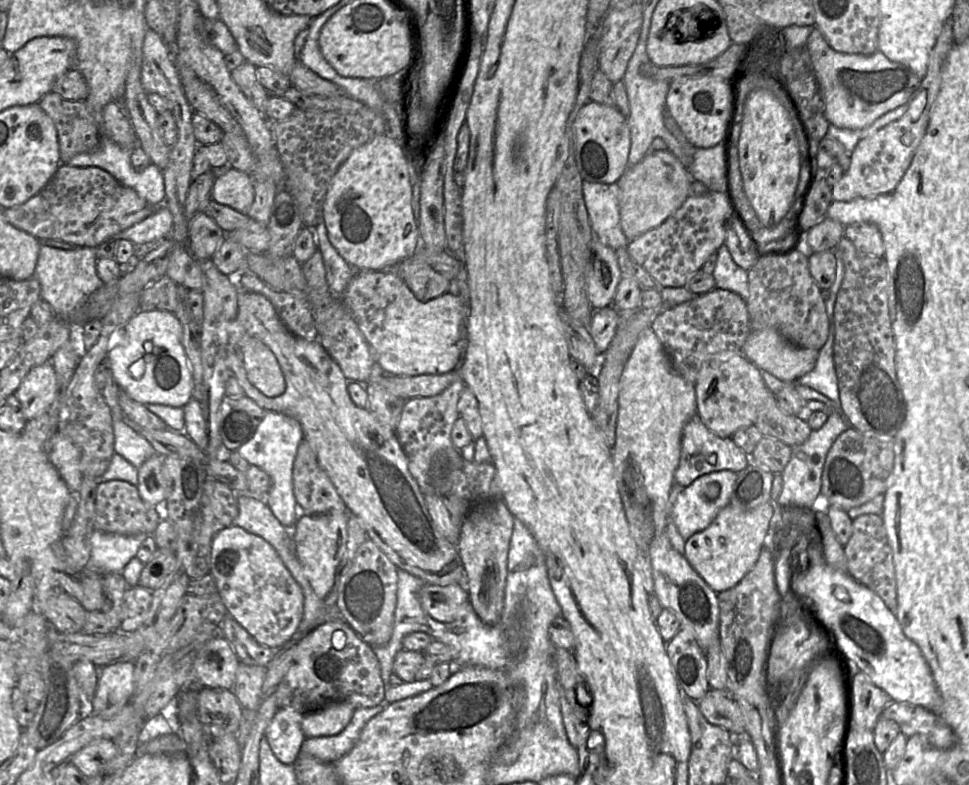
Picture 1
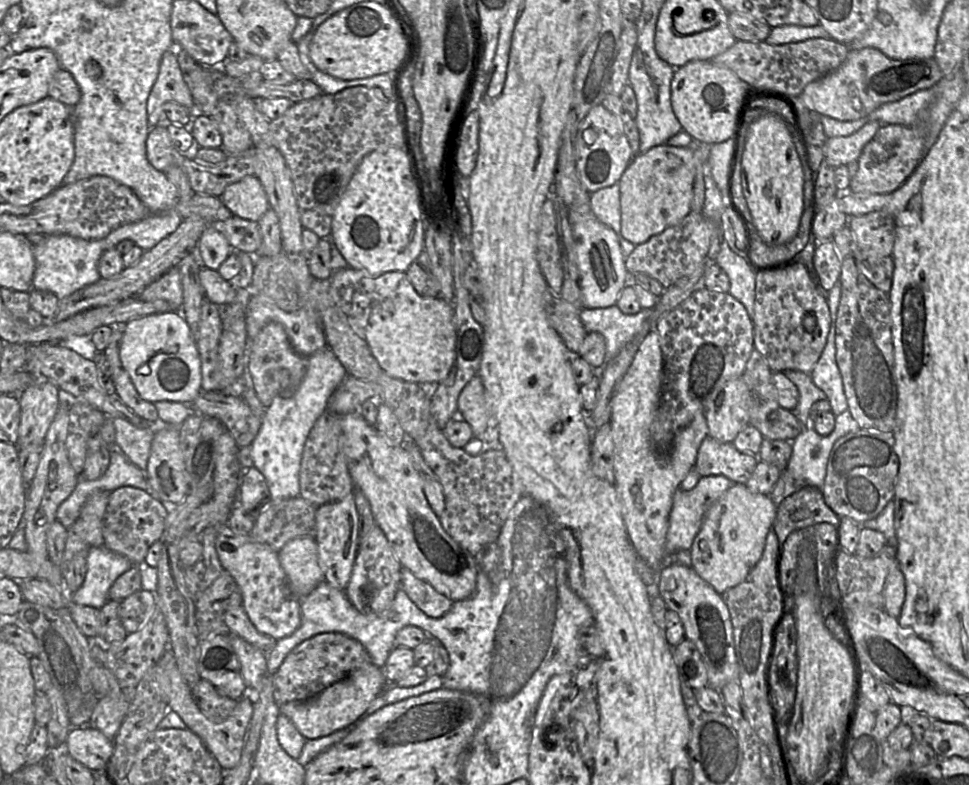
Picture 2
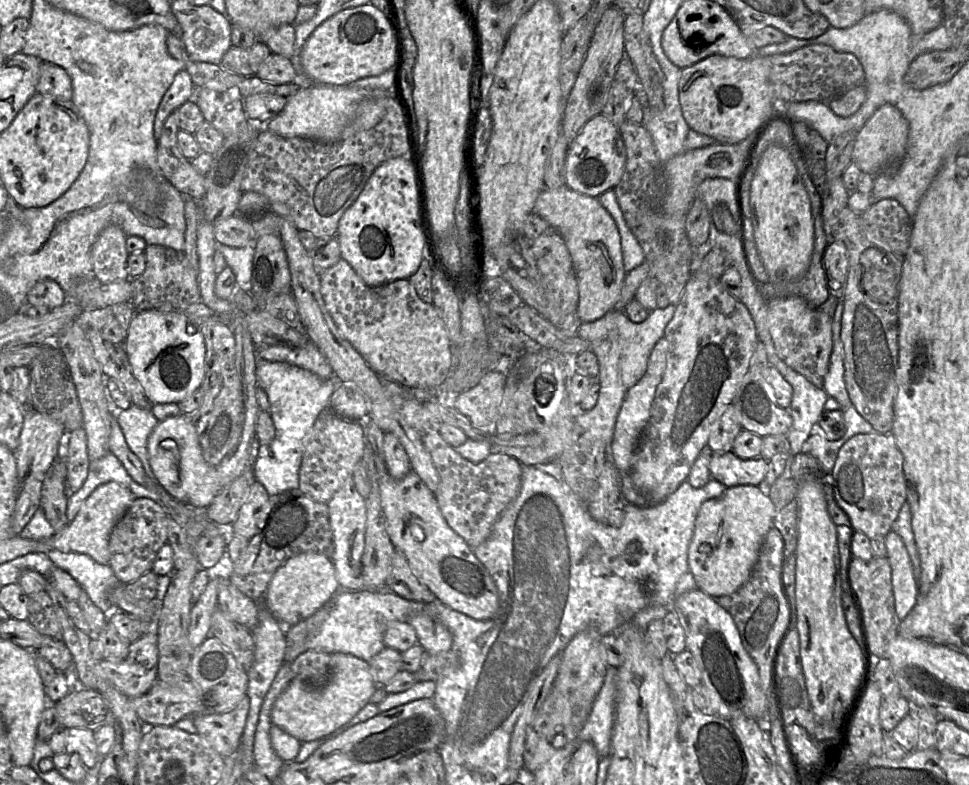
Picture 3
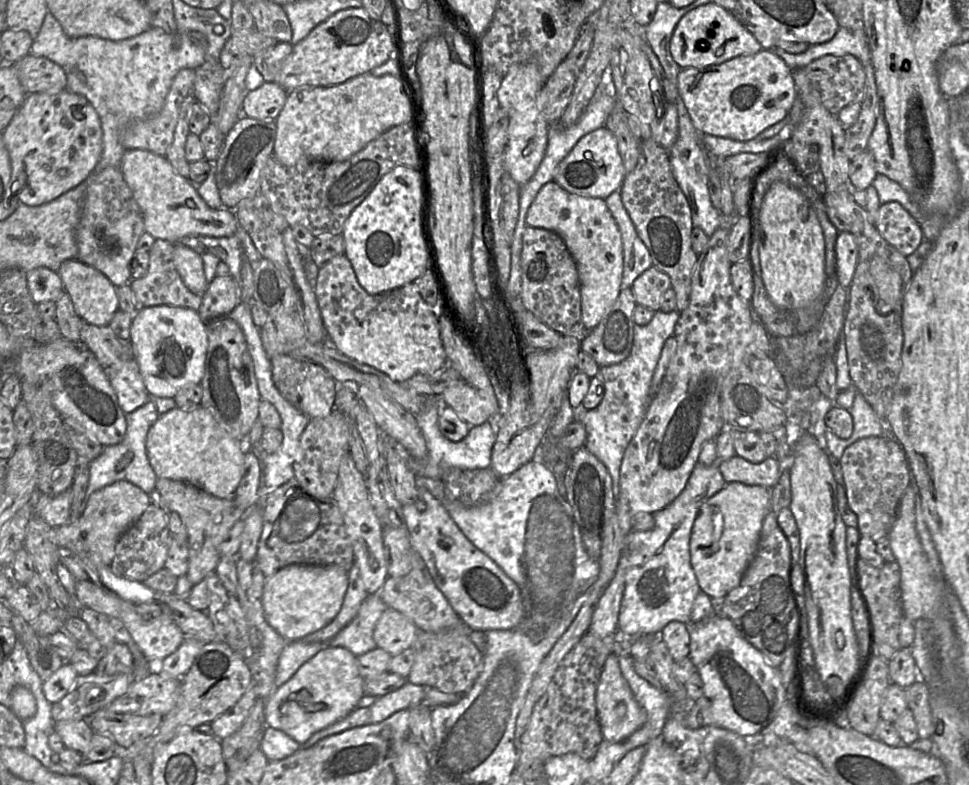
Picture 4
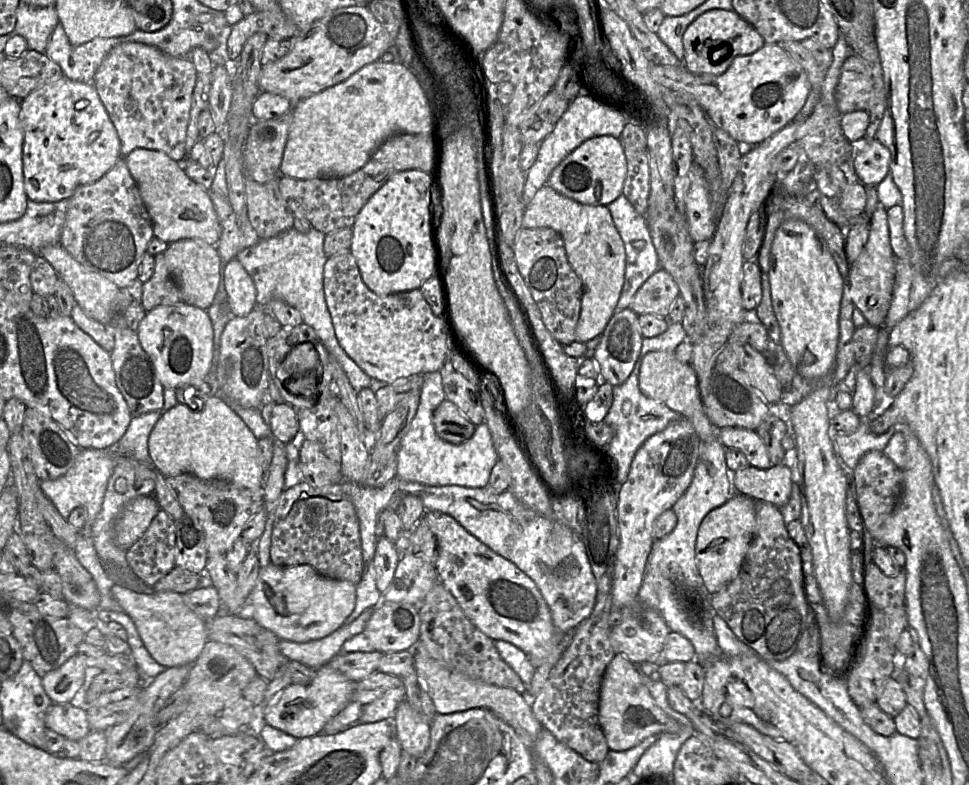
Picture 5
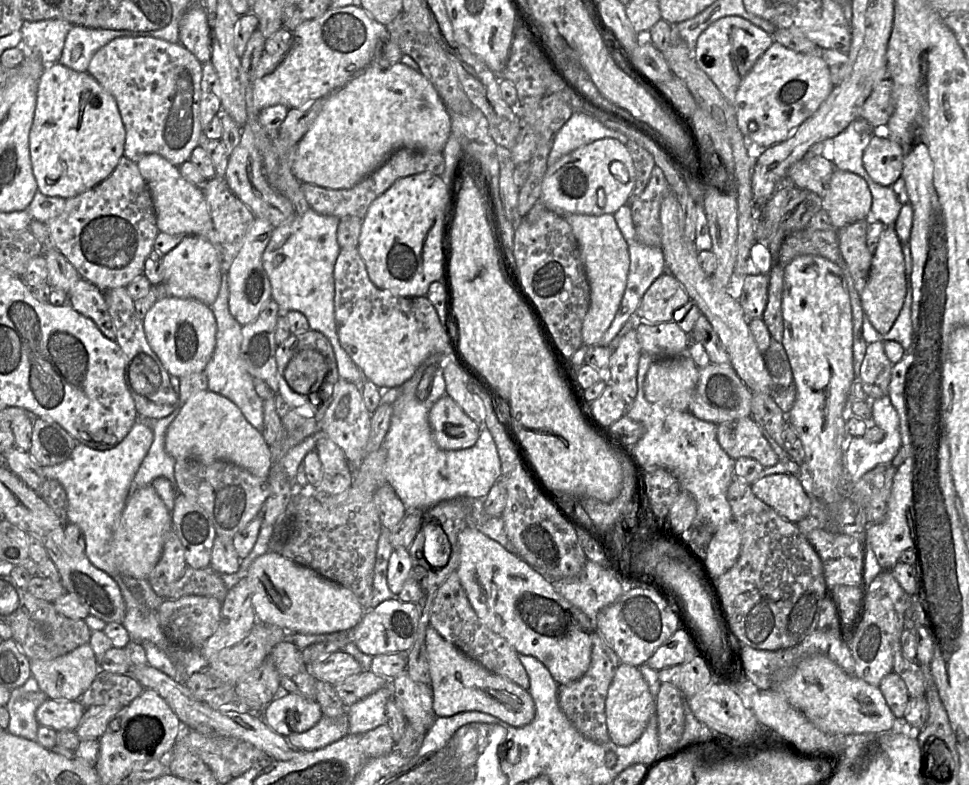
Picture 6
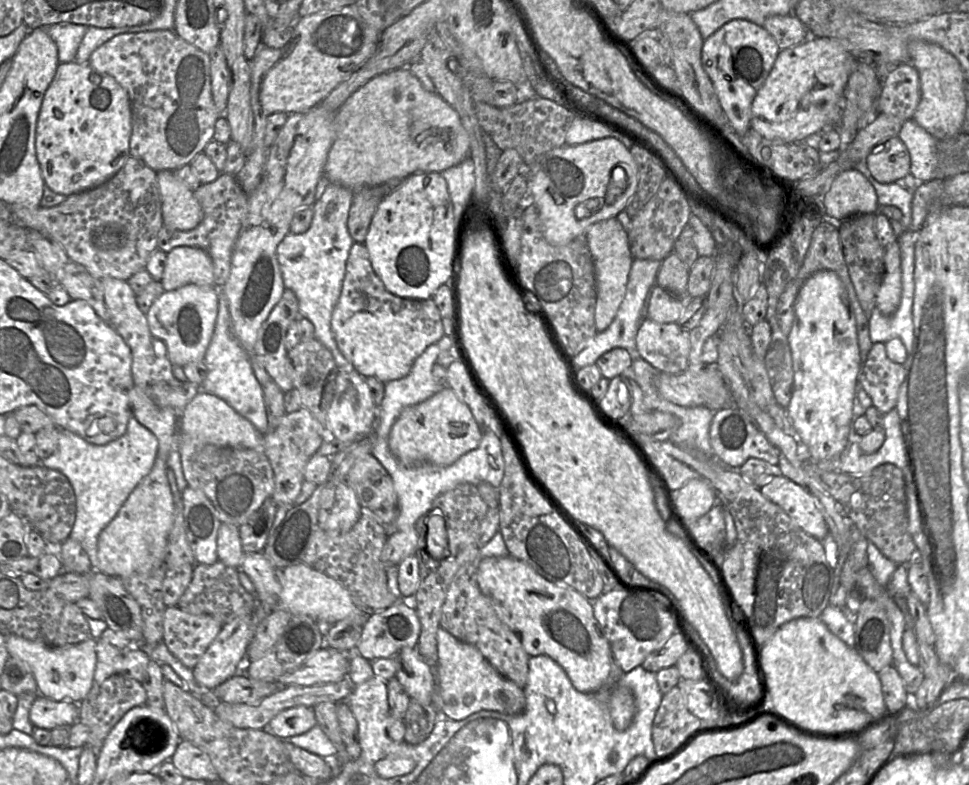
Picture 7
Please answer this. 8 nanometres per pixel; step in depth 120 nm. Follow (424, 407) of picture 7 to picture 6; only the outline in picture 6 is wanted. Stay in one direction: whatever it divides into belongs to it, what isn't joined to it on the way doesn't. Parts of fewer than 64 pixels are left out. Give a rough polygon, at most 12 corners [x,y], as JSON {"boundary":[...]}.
{"boundary":[[447,394],[430,409],[443,450],[470,448],[480,425]]}

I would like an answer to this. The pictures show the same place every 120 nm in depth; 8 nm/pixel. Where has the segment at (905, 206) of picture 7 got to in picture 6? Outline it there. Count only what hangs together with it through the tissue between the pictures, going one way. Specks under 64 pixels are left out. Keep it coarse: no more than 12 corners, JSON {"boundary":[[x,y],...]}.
{"boundary":[[866,179],[869,221],[894,225],[903,204],[891,186]]}

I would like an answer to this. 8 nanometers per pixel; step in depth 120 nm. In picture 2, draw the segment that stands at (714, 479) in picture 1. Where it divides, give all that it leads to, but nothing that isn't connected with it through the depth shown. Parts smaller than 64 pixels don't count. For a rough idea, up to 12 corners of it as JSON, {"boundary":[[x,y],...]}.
{"boundary":[[702,476],[675,492],[667,554],[690,551],[707,510],[735,483]]}

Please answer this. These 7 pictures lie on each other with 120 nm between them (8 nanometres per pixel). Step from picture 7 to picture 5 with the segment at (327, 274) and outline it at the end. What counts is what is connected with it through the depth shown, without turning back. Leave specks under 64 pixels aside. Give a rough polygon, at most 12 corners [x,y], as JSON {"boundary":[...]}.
{"boundary":[[294,228],[236,258],[257,306],[296,308],[356,392],[370,378],[342,349],[323,288],[325,234]]}

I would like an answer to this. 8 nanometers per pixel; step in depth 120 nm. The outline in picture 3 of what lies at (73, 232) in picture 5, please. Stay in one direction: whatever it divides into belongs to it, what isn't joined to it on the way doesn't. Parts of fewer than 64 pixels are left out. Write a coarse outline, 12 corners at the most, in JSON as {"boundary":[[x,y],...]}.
{"boundary":[[110,224],[91,248],[101,283],[129,278],[127,235]]}

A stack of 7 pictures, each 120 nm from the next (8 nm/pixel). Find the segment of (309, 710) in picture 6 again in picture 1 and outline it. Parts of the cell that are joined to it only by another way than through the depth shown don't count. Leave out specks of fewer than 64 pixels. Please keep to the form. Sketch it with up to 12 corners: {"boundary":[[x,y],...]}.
{"boundary":[[332,702],[303,715],[306,738],[339,734],[356,709]]}

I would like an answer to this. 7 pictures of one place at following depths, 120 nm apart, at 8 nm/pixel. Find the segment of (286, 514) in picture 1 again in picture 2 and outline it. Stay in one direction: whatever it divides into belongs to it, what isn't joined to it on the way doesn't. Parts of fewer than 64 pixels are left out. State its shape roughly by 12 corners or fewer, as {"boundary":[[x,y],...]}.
{"boundary":[[328,347],[250,445],[270,500],[299,496],[306,439],[347,377]]}

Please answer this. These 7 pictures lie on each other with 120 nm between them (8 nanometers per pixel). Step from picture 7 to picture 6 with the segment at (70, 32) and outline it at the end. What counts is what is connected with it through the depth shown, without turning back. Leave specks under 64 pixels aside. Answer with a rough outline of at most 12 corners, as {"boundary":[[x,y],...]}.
{"boundary":[[24,21],[22,46],[46,68],[58,62],[72,26]]}

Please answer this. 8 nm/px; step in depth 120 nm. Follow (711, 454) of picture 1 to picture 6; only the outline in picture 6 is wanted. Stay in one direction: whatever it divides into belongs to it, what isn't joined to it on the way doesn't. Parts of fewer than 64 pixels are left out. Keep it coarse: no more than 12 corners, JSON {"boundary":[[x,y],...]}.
{"boundary":[[770,474],[750,486],[758,499],[790,522],[810,511],[796,475]]}

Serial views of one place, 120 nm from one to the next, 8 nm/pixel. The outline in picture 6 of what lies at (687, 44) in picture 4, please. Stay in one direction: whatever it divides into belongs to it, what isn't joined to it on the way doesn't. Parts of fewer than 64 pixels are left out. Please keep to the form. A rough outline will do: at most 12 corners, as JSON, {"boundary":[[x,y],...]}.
{"boundary":[[740,16],[698,37],[694,60],[735,109],[742,80],[773,41]]}

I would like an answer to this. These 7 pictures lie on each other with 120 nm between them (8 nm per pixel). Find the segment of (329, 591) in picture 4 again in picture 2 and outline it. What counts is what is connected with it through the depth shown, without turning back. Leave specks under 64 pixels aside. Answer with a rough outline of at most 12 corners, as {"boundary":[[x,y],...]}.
{"boundary":[[313,538],[288,541],[278,557],[296,597],[324,581]]}

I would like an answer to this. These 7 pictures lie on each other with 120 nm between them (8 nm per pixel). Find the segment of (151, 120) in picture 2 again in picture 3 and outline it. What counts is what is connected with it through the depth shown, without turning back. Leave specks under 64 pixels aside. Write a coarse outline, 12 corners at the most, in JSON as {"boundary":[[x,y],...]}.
{"boundary":[[186,70],[179,71],[164,94],[154,120],[159,140],[167,118],[194,98]]}

